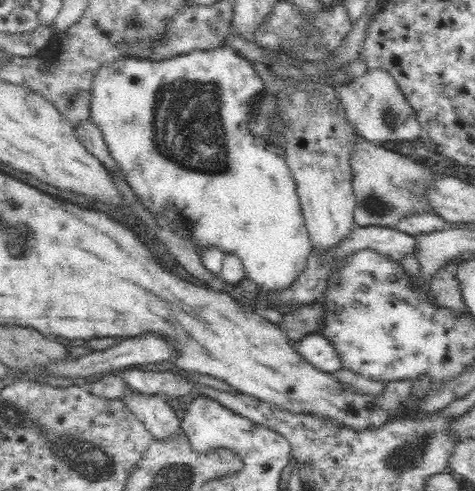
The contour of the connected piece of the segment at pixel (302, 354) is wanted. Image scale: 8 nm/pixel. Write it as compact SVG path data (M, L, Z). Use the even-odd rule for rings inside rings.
M309 333L301 340L293 342L292 346L299 358L310 364L317 372L332 375L339 370L340 362L334 348L319 334Z

